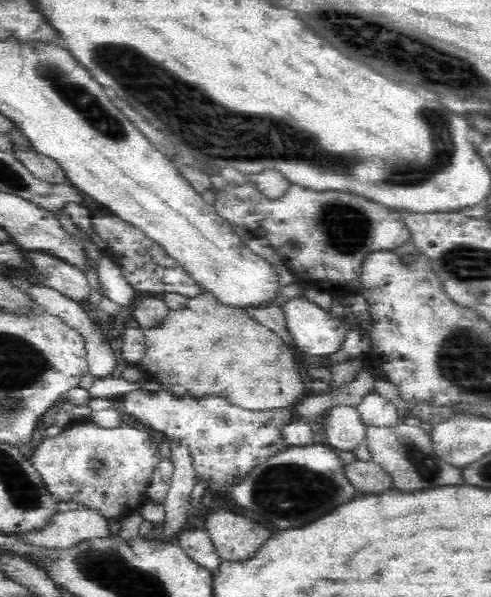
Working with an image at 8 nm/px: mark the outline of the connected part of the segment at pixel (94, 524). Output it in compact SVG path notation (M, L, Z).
M85 507L82 510L58 511L48 529L21 539L52 548L70 546L82 538L106 538L109 535L107 518L93 508Z

